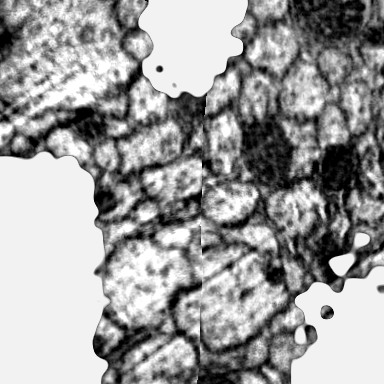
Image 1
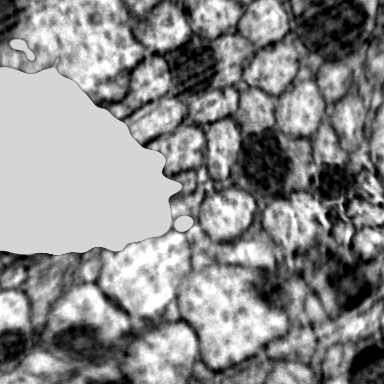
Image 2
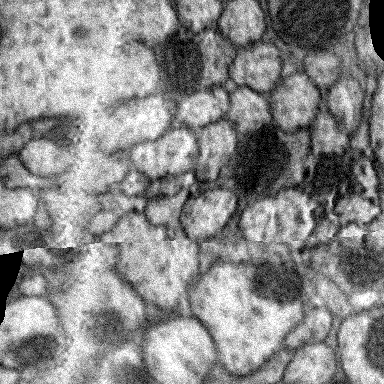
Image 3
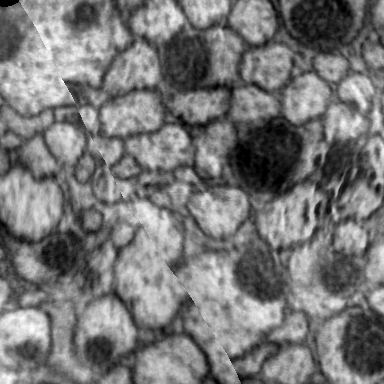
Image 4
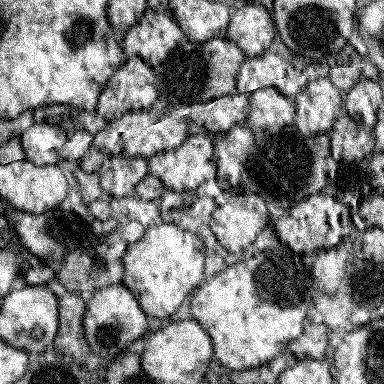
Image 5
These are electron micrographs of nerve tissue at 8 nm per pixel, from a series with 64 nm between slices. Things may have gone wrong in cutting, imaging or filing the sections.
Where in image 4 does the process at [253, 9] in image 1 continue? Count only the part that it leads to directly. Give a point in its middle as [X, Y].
[254, 18]

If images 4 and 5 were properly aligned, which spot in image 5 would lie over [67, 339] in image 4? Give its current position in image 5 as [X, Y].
[75, 323]

